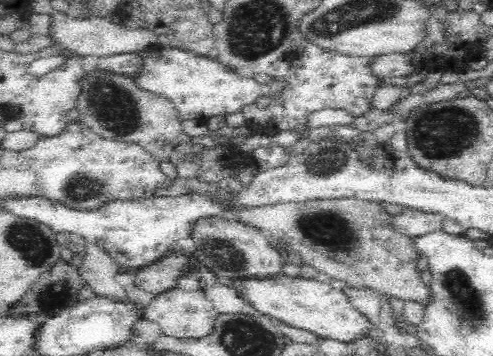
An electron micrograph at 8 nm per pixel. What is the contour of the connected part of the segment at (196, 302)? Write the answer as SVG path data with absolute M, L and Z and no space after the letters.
M170 289L154 295L144 308L143 320L155 322L166 336L177 339L201 339L212 334L216 318L220 316L215 310L213 302L210 302L206 298L205 292L201 290Z

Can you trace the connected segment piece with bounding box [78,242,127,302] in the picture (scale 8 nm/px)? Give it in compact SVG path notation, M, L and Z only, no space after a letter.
M86 242L84 255L80 258L84 260L80 262L79 275L86 280L95 296L113 296L126 302L126 291L115 279L118 264L101 246Z

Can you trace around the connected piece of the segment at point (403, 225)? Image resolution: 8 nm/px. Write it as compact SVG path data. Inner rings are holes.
M404 208L401 213L394 217L393 227L399 233L417 237L440 230L445 217L440 213L436 214Z

